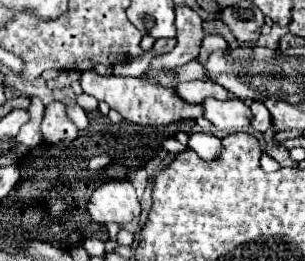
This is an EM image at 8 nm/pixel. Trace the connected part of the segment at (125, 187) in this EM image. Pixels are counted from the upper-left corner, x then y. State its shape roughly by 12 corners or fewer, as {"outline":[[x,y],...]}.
{"outline":[[110,181],[92,193],[96,223],[126,225],[140,215],[128,181]]}

